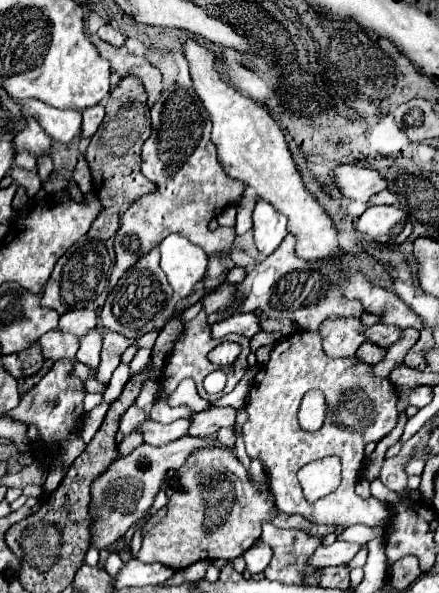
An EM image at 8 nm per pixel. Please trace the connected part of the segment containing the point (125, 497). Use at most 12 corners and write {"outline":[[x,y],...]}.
{"outline":[[216,436],[142,444],[92,484],[92,544],[110,546],[148,512],[172,468]]}

